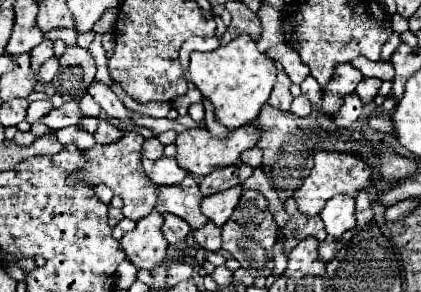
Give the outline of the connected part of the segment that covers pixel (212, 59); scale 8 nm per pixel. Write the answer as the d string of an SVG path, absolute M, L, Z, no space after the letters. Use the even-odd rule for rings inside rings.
M239 34L229 44L211 52L191 52L189 74L201 94L213 102L215 116L229 130L245 126L259 116L259 110L269 100L277 80L275 62L261 54L253 38L247 34Z

